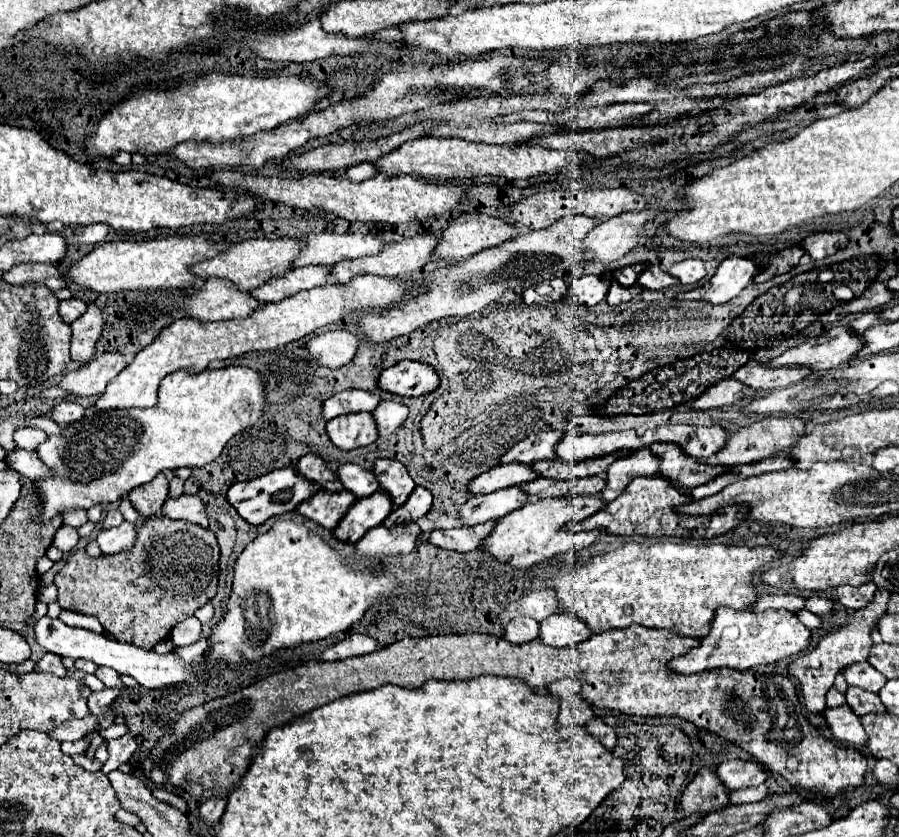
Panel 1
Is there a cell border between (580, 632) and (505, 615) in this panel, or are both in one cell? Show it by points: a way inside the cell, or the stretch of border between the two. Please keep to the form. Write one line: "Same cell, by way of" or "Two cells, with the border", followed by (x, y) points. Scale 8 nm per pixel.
Two cells, with the border (540, 623), (544, 618), (547, 618), (548, 616), (551, 616), (552, 614), (555, 614), (559, 611)

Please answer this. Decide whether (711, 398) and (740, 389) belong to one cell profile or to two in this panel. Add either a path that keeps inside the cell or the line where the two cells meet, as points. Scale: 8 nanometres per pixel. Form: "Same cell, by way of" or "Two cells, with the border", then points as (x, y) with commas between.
Same cell, by way of (725, 391)

